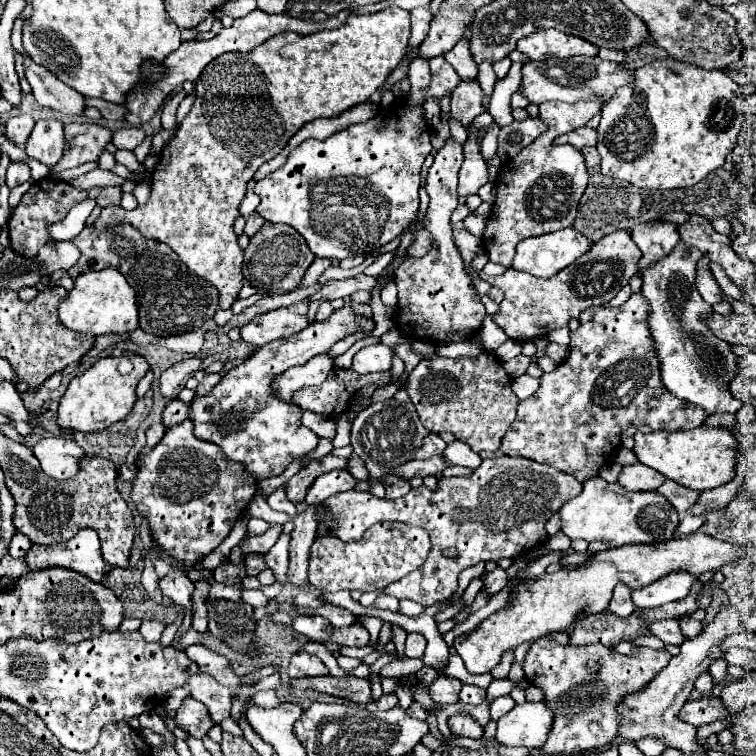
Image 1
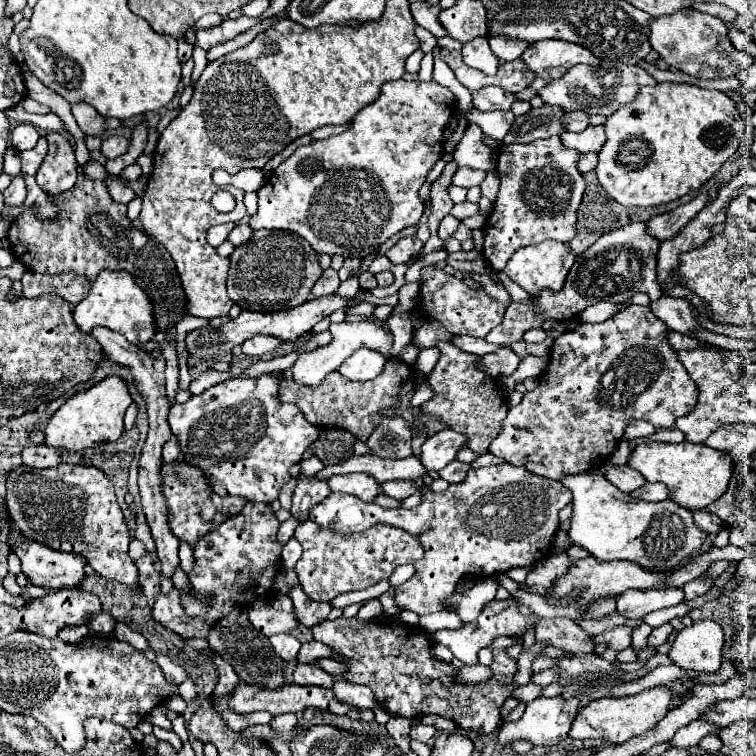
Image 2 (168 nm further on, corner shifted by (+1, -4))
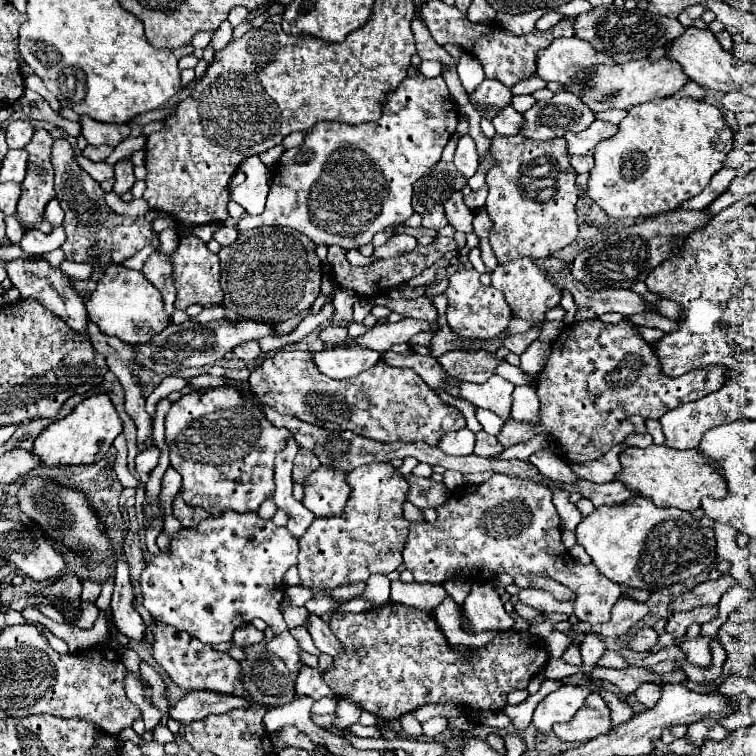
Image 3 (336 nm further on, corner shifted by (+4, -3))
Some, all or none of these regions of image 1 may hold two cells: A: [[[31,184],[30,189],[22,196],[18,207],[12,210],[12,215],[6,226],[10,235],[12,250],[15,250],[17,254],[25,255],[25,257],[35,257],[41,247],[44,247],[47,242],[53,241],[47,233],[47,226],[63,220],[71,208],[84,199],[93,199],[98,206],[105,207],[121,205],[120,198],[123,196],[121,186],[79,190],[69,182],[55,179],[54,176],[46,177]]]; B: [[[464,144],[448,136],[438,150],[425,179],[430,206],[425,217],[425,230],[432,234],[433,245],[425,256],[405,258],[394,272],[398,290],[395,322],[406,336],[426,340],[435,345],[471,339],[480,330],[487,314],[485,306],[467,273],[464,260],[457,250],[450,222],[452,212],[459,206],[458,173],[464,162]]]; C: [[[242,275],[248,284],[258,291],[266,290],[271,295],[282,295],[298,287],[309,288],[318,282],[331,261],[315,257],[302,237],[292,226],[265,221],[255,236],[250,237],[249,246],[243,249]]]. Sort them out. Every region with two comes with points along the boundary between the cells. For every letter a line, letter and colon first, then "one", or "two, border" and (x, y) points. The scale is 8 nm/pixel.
A: one
B: one
C: two, border (315, 257), (303, 273), (302, 279), (298, 284), (299, 286)

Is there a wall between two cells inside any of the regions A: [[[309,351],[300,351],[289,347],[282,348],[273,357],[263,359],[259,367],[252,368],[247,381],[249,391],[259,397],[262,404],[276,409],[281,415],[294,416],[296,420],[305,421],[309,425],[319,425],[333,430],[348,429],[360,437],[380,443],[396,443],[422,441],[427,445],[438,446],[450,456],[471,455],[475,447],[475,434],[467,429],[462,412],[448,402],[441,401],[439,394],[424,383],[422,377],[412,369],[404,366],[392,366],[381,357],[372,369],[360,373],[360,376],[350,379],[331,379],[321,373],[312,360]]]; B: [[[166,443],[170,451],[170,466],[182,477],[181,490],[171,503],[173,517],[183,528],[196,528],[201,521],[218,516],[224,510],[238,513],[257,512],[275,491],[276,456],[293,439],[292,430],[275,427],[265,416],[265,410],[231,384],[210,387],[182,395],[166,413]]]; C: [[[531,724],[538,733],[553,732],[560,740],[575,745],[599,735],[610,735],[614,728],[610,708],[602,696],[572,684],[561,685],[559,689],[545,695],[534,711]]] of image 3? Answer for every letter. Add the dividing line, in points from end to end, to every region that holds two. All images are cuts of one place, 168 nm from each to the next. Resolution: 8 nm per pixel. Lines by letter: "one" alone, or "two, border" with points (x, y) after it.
A: two, border (465, 427), (446, 432), (436, 443), (437, 445)
B: two, border (181, 490), (181, 495), (188, 504), (203, 507), (211, 515)
C: two, border (589, 692), (574, 715), (566, 722), (558, 723), (552, 729), (553, 731)

